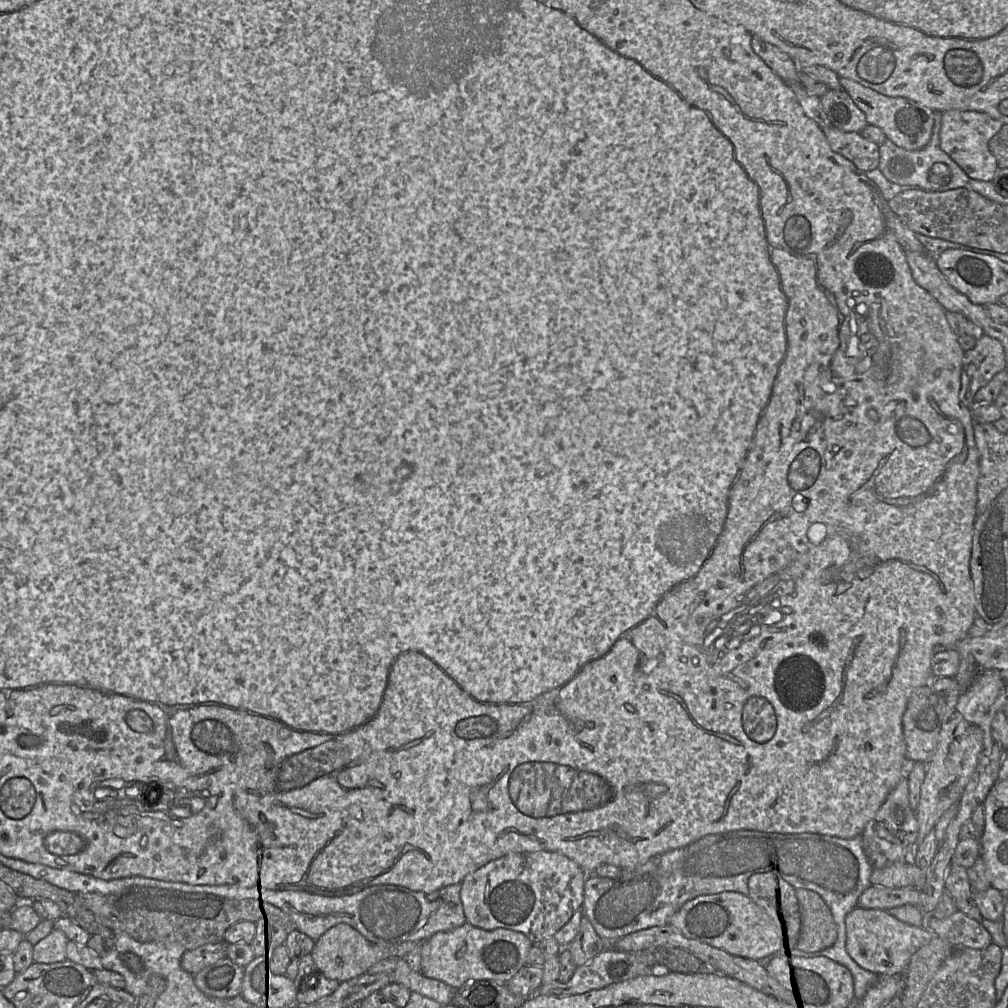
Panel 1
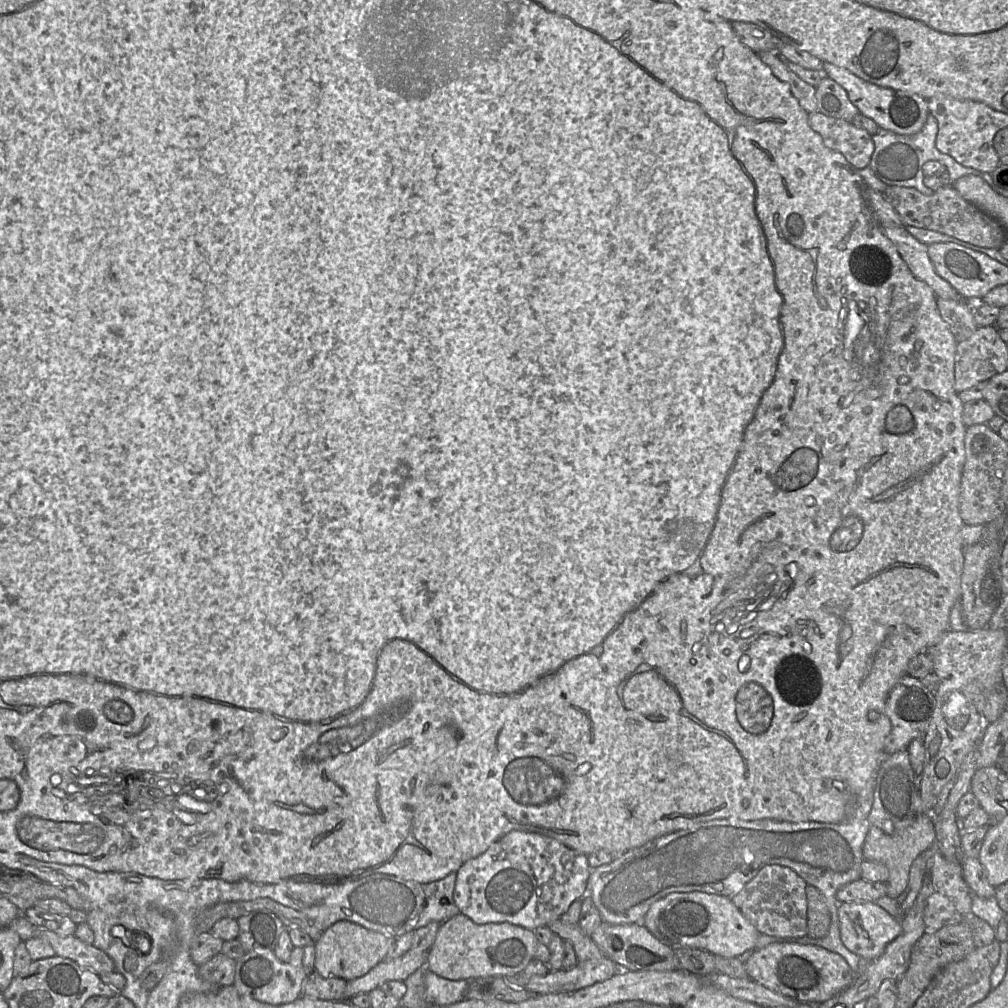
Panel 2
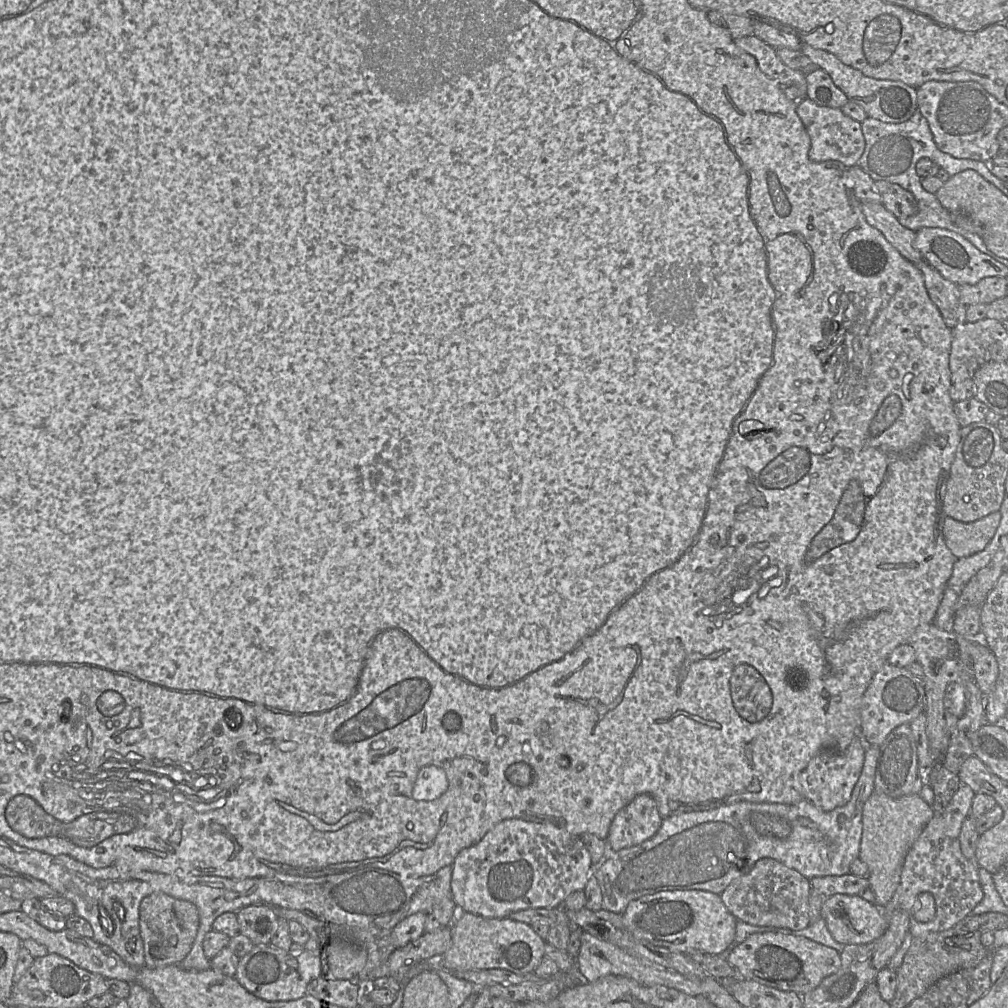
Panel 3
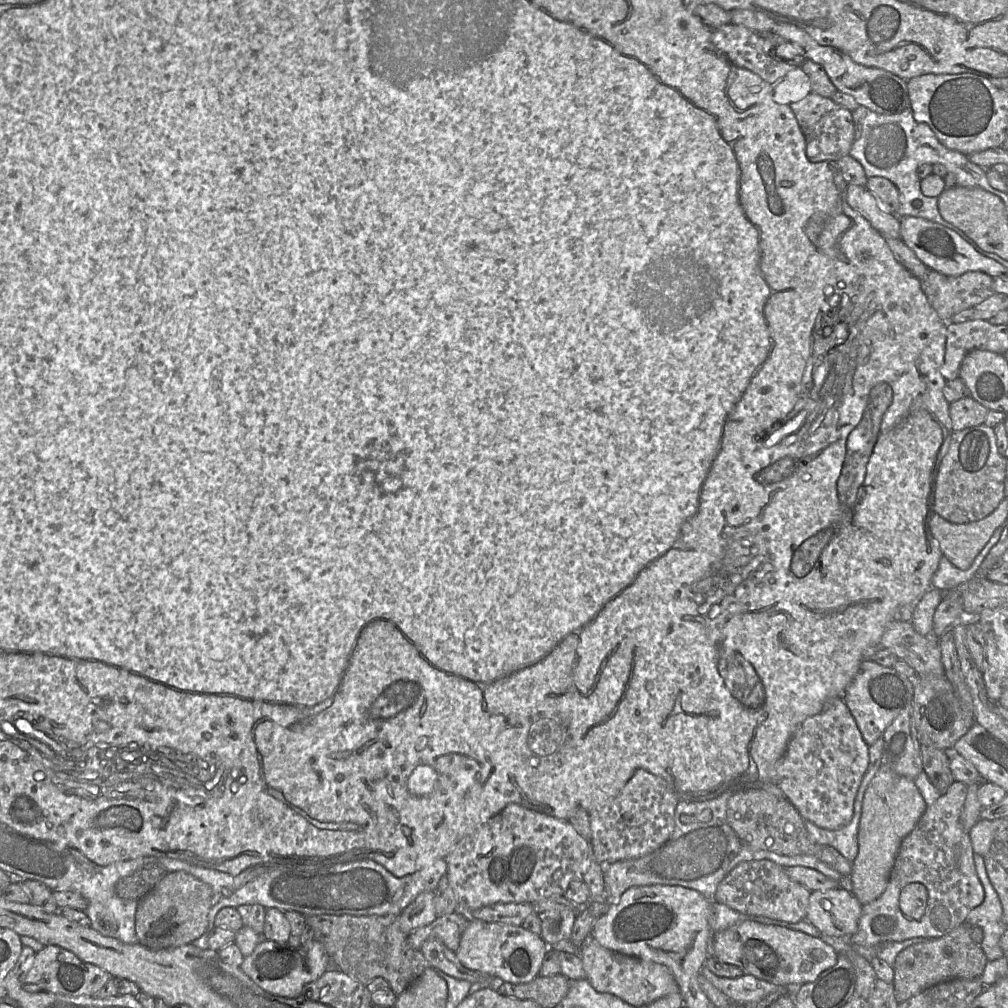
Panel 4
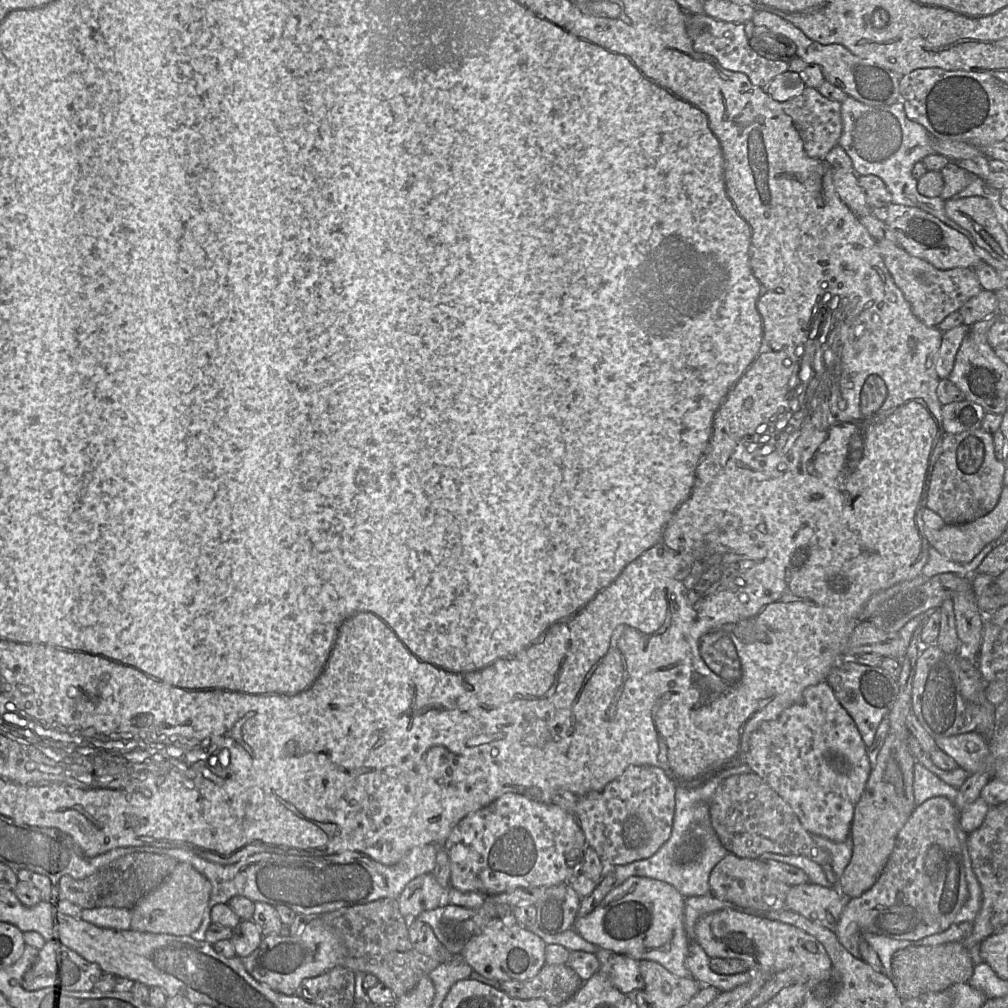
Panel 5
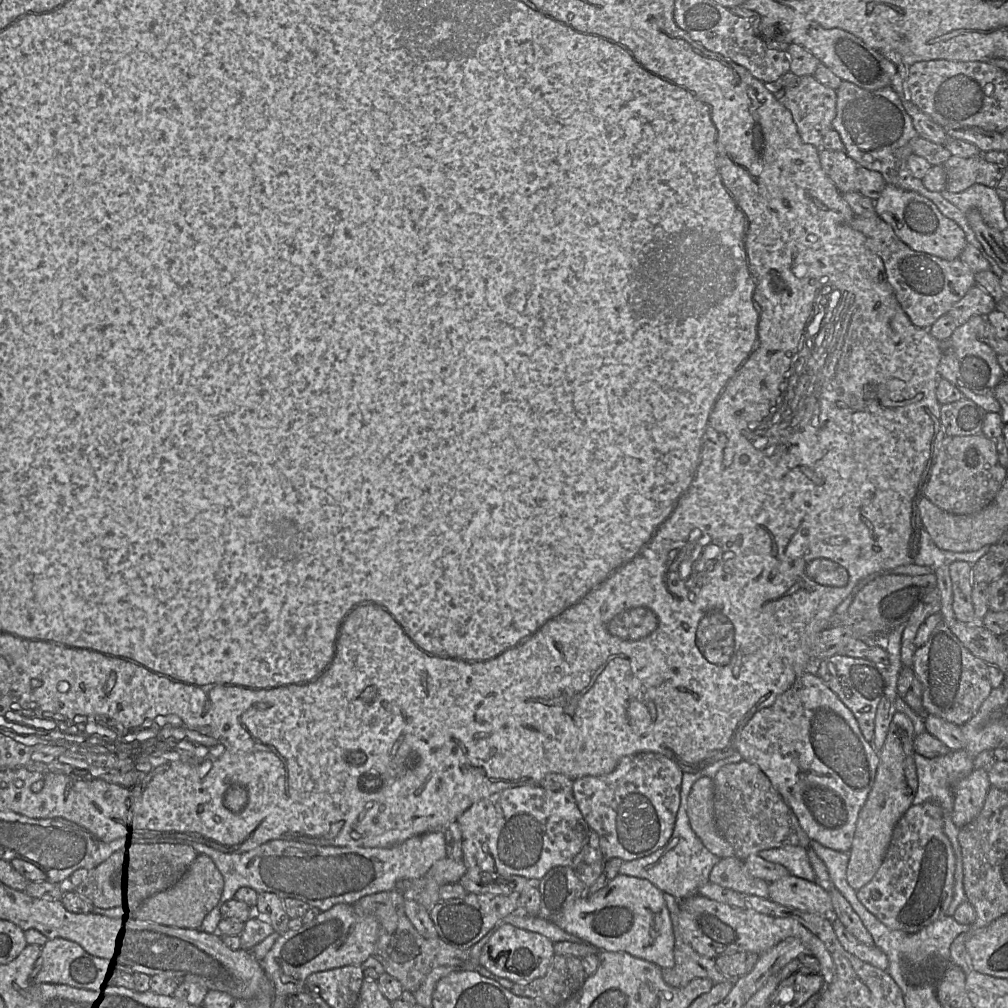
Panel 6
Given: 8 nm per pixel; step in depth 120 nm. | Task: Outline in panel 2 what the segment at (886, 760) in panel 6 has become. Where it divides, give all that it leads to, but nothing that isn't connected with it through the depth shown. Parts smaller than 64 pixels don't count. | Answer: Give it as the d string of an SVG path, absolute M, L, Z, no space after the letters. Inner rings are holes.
M923 813L914 823L897 834L886 834L881 829L870 826L863 845L864 859L881 862L889 870L886 882L887 896L896 899L906 888L909 871L915 858L937 842L935 826L931 817Z

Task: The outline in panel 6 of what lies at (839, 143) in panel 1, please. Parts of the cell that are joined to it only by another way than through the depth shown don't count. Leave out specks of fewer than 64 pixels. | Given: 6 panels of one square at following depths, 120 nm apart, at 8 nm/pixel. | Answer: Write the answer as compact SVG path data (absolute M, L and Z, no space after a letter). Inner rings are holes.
M789 71L773 83L766 83L775 98L787 108L803 142L814 145L818 150L824 147L823 139L832 126L836 113L836 90L829 88L814 76L797 76Z

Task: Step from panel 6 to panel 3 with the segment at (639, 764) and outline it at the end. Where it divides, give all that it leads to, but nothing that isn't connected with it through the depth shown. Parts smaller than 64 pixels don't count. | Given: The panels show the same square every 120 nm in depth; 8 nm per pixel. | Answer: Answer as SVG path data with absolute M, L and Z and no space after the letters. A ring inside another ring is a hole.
M649 794L638 795L615 815L606 838L608 852L643 843L657 833L662 822L656 800Z

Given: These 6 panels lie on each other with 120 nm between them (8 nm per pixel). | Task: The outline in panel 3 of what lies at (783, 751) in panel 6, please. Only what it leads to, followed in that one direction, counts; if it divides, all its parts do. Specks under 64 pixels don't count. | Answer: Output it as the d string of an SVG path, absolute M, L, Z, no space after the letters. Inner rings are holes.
M856 736L844 751L825 750L813 757L799 778L805 800L825 812L845 805L860 777L865 753L866 746L862 737Z

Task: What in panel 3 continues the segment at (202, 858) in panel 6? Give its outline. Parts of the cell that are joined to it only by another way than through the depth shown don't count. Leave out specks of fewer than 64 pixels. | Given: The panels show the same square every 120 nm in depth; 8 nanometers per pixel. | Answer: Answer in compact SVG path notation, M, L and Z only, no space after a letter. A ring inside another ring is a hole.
M162 892L146 896L140 903L139 926L144 944L145 966L161 968L179 964L189 953L200 923L197 907Z

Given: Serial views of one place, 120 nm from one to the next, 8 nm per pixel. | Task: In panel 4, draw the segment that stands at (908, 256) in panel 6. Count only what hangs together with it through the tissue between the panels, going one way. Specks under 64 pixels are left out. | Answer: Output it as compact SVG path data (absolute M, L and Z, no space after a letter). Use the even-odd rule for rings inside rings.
M930 270L920 279L930 305L945 322L961 310L974 308L993 294L993 277L983 272L947 276Z

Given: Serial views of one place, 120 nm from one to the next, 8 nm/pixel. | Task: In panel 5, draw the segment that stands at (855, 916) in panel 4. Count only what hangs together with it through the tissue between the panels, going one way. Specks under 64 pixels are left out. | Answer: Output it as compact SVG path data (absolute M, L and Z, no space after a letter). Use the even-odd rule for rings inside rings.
M811 882L791 886L786 896L786 908L801 914L811 921L821 923L835 933L845 905L846 900L837 889Z

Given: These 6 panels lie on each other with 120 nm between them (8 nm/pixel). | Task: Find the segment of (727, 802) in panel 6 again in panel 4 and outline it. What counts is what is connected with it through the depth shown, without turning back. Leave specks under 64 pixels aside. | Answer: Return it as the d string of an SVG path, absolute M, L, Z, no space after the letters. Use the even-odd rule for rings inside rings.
M760 789L735 791L729 798L727 822L739 840L753 850L766 850L780 855L811 855L826 863L841 875L850 876L852 863L835 848L814 842L805 827L805 820L786 799Z

